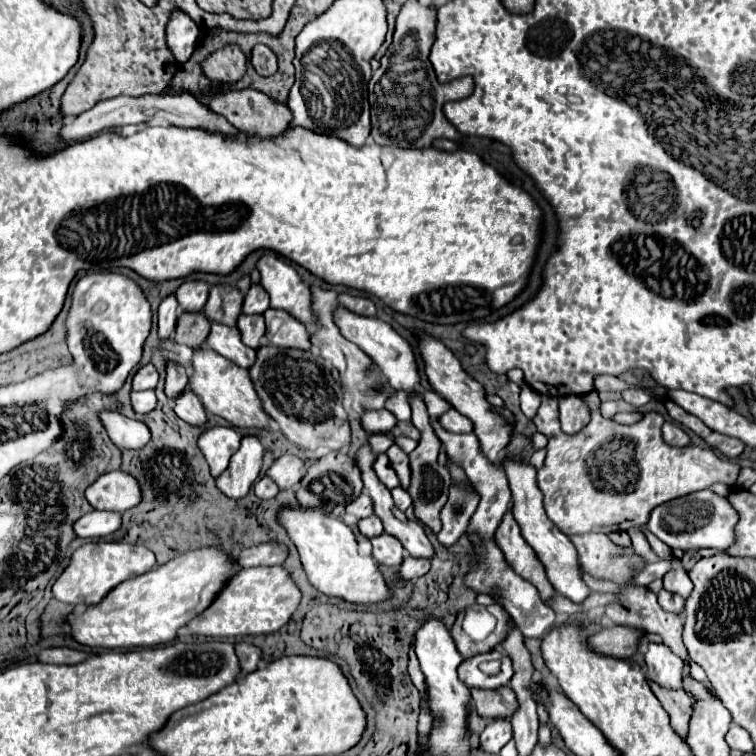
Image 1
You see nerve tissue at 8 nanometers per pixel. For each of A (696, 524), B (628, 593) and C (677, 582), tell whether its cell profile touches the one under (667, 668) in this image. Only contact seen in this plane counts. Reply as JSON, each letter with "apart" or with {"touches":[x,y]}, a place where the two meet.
{"A":"apart","B":{"touches":[675,655]},"C":"apart"}

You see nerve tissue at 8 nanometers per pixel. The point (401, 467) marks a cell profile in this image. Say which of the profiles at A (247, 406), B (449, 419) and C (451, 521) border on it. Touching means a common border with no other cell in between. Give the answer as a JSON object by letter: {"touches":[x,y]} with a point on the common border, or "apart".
{"A":"apart","B":"apart","C":"apart"}

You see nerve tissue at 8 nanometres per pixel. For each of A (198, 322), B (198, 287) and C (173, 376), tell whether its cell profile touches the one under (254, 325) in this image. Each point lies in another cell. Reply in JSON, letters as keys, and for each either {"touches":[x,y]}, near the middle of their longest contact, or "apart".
{"A":"apart","B":"apart","C":"apart"}

